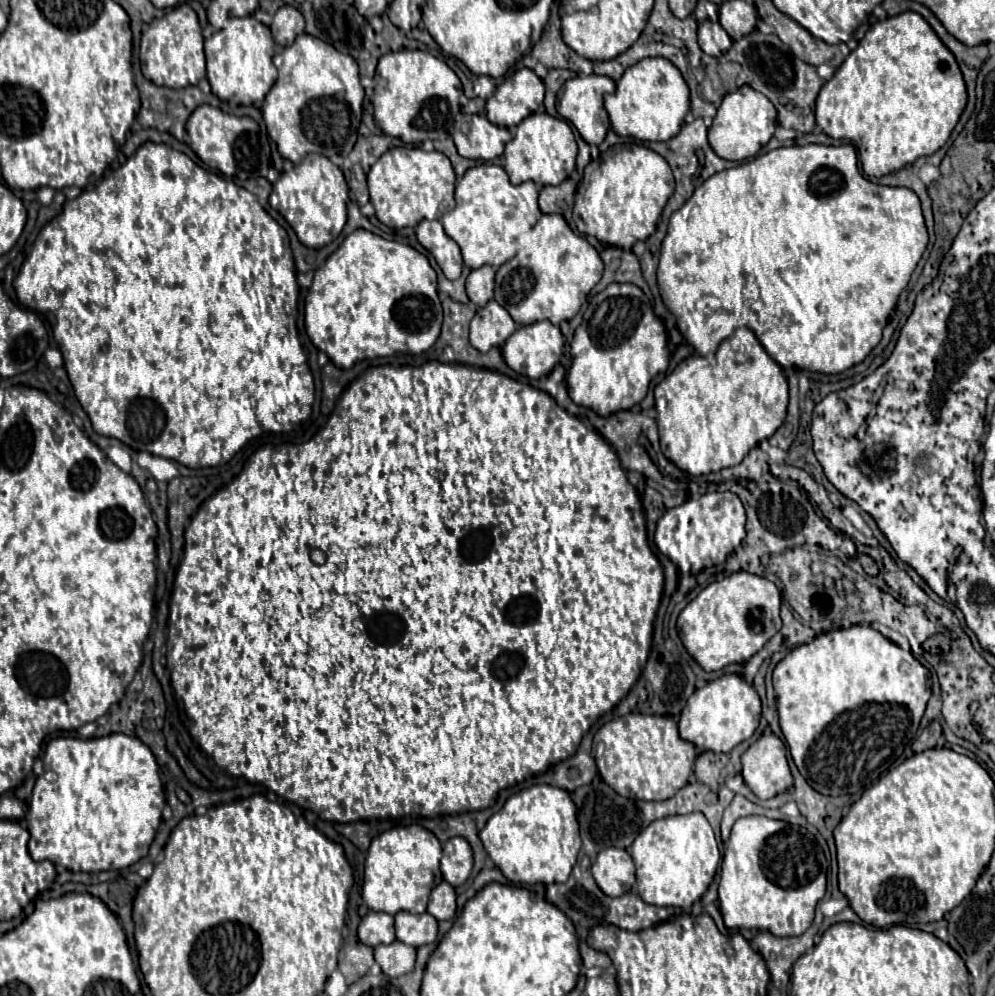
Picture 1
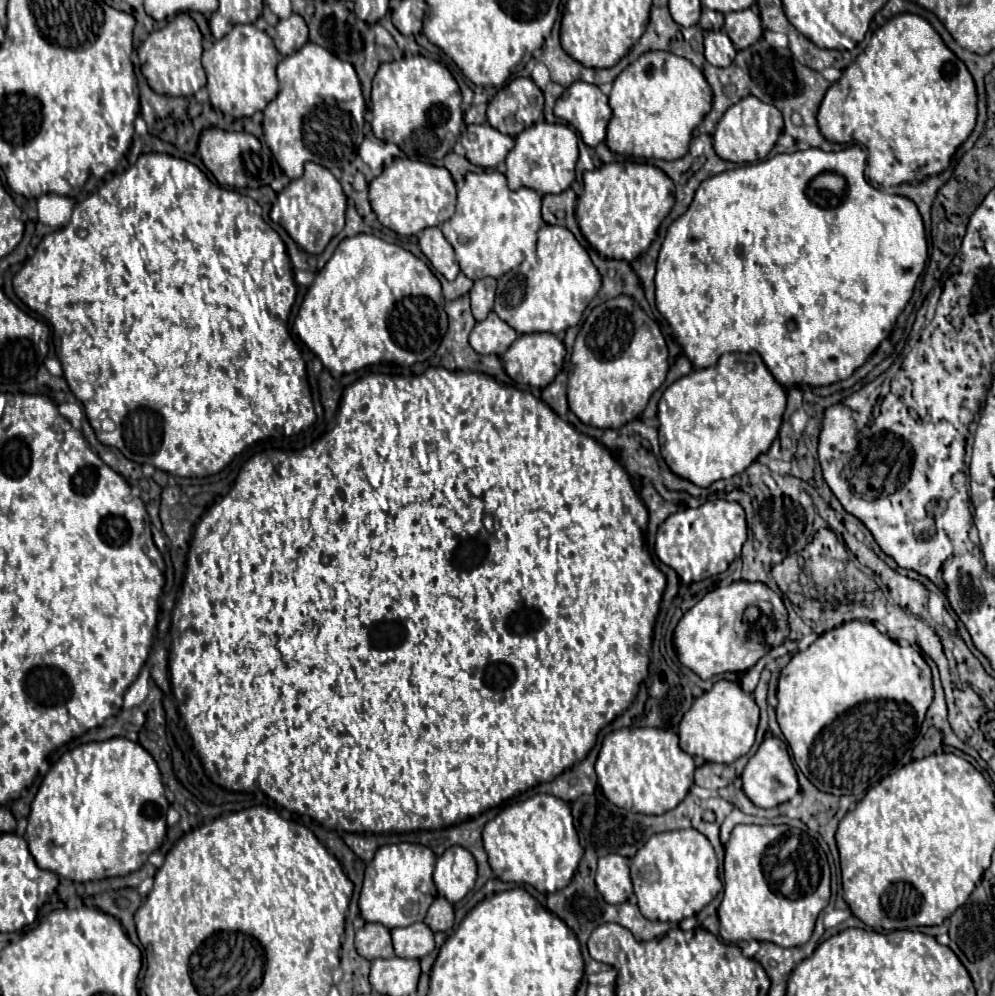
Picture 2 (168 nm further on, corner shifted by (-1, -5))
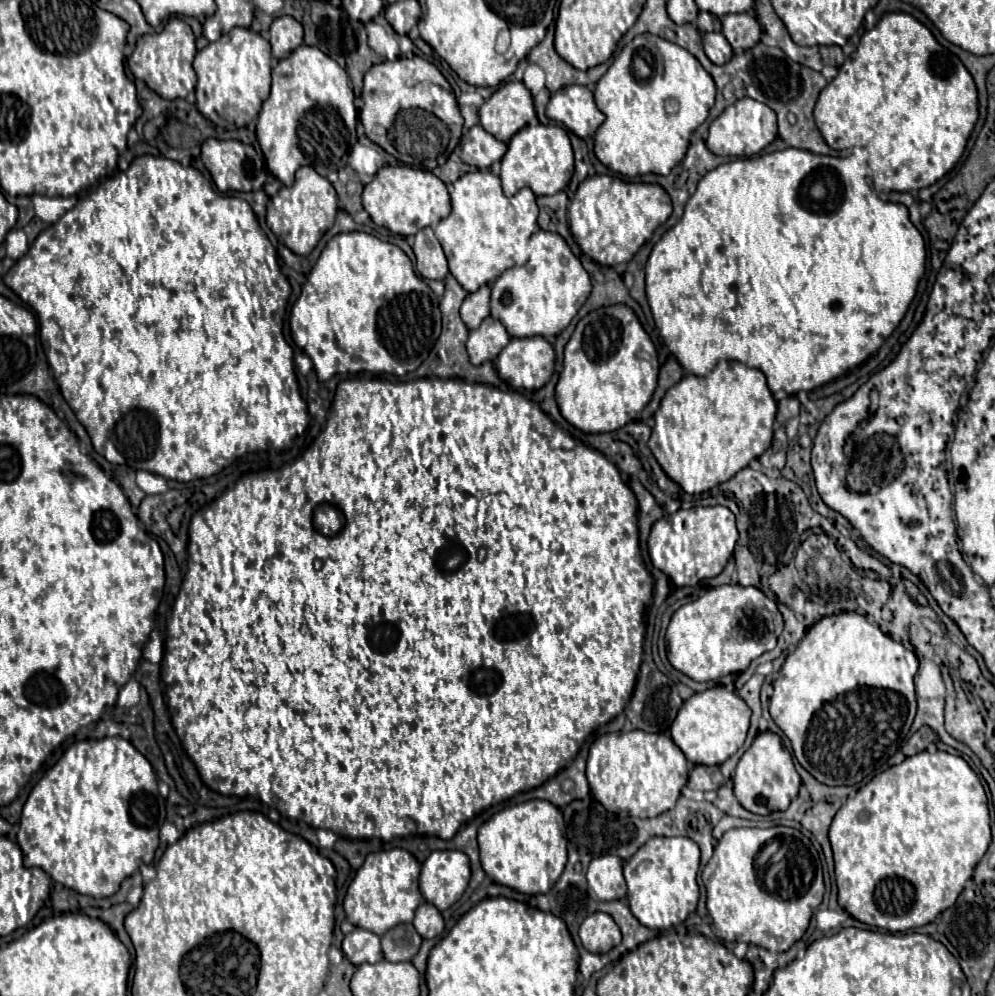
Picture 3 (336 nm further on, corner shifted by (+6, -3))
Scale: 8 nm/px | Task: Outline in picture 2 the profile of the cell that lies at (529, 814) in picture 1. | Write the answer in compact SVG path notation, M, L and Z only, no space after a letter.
M536 794L504 808L484 826L482 838L496 878L502 882L530 884L538 892L556 892L568 886L584 854L572 824L570 806L552 794Z

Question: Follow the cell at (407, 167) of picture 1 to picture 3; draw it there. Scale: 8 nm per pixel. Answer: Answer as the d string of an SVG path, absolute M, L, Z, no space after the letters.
M383 166L381 172L365 186L362 205L377 226L393 234L409 236L425 226L439 224L451 212L451 200L445 184L431 172L413 170L409 166Z

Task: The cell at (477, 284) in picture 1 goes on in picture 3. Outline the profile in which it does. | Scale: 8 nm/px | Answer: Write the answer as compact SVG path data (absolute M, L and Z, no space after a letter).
M481 286L477 292L467 294L461 306L461 320L469 330L475 330L489 316L489 286Z

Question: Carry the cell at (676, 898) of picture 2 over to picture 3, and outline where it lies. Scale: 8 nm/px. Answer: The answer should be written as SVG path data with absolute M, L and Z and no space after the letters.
M651 838L623 866L623 874L627 880L627 898L633 916L643 926L653 930L671 928L671 924L675 926L685 922L687 916L695 912L699 902L697 872L699 848L691 838Z

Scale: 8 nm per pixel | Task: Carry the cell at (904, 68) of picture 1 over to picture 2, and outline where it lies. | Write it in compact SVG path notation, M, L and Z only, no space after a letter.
M898 14L898 16L890 18L884 26L875 30L866 50L842 72L842 78L838 80L838 92L836 92L836 82L828 88L828 92L820 104L820 112L818 112L818 126L826 140L838 142L838 144L854 142L854 144L866 148L866 152L868 152L866 176L870 178L870 182L880 184L880 186L896 186L896 184L904 184L908 180L924 180L932 174L940 174L950 164L950 158L956 152L956 148L968 138L974 124L976 124L976 88L974 88L974 80L972 80L968 68L964 66L962 60L956 58L954 52L950 52L946 48L946 44L938 36L938 32L922 16L916 16L916 14Z

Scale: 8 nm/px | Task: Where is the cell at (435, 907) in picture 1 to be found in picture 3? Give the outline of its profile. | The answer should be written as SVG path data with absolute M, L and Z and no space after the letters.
M421 904L417 908L415 918L413 918L413 926L415 926L415 930L419 932L419 936L423 940L437 938L443 932L443 928L445 928L441 914L431 904Z

